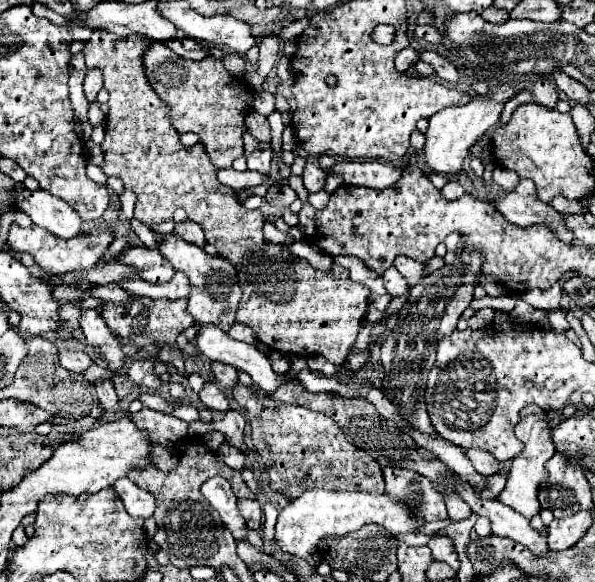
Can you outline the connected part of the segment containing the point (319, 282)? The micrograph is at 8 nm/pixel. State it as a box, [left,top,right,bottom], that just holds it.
[82,30,370,364]

